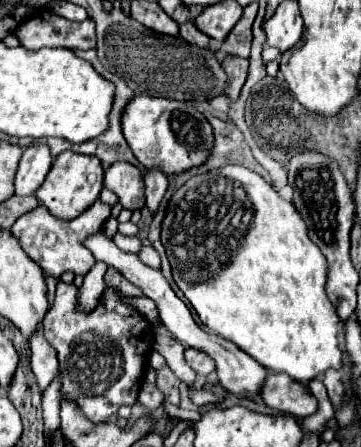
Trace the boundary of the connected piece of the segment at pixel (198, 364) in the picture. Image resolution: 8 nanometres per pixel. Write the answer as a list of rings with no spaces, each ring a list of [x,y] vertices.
[[[187,348],[187,350],[185,350],[185,360],[187,360],[187,364],[189,364],[199,376],[203,376],[203,378],[207,378],[207,376],[215,370],[213,358],[211,358],[209,354],[205,354],[203,350],[197,352],[197,348]]]

